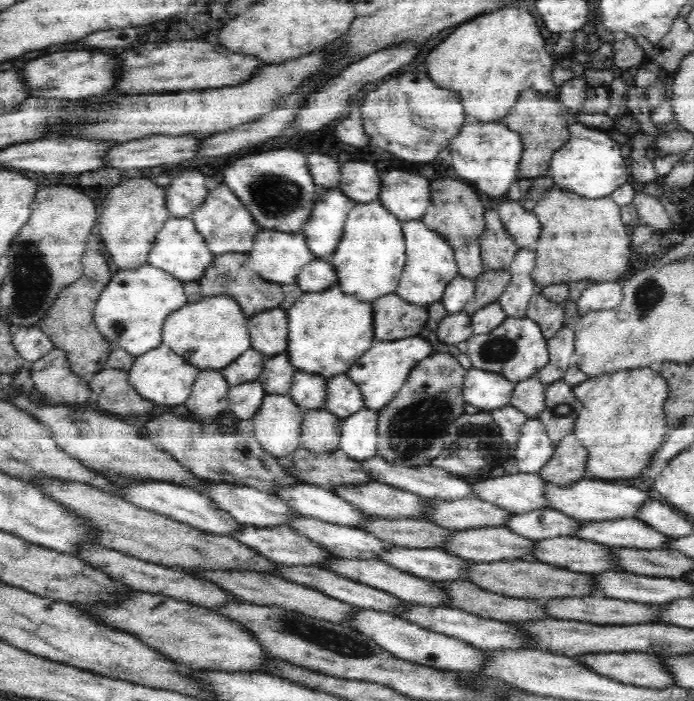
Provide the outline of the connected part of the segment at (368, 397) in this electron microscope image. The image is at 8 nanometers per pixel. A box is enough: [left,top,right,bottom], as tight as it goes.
[347,334,432,411]

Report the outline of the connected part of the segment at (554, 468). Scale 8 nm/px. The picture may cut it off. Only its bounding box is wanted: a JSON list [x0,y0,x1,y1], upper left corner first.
[539,433,588,486]

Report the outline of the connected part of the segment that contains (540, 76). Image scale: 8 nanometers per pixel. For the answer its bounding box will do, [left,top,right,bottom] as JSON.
[425,10,556,120]

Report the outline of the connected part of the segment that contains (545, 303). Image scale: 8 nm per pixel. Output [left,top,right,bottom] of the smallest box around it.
[526,285,565,339]

